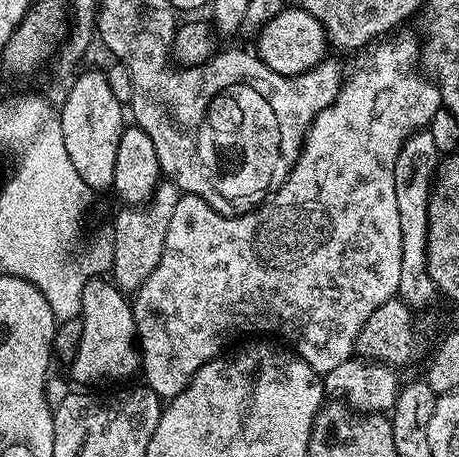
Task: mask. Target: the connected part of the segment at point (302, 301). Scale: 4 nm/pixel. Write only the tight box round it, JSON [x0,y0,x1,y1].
[133,32,443,399]

